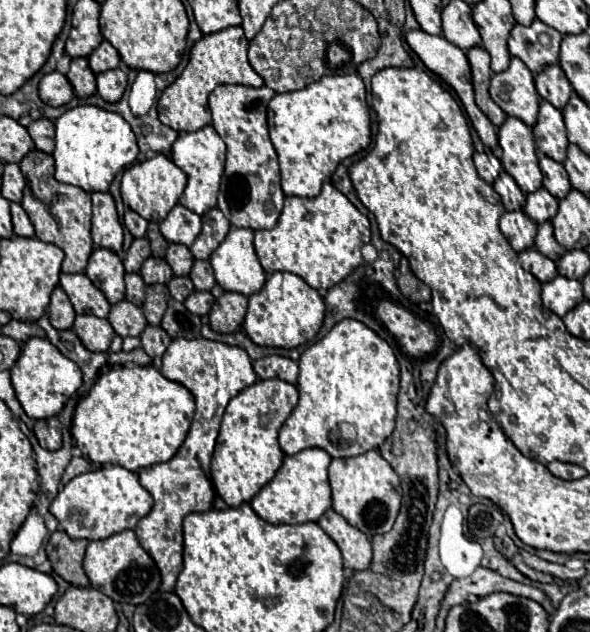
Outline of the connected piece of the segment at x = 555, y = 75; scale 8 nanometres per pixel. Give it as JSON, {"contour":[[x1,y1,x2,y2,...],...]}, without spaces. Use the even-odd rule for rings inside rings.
{"contour":[[549,64,541,72,537,72,535,88,543,100,551,102,559,110,563,110,563,106,567,104,567,100,573,94,573,86,567,80,567,76,559,64]]}

